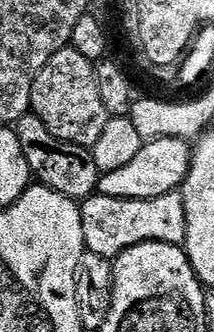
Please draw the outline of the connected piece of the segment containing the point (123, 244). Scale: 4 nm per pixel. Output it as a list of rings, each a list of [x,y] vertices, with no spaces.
[[[98,192],[80,203],[85,249],[110,260],[144,242],[166,242],[181,246],[187,236],[187,212],[180,193],[154,198],[112,198]]]

